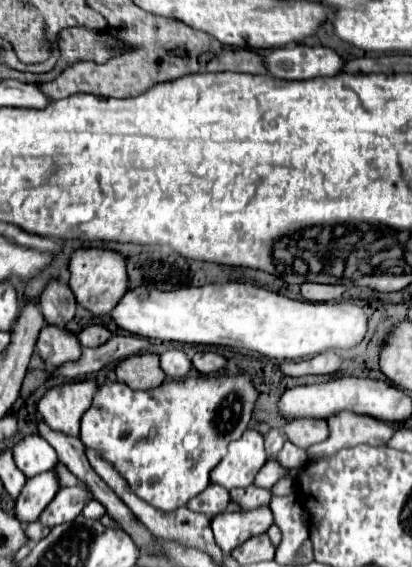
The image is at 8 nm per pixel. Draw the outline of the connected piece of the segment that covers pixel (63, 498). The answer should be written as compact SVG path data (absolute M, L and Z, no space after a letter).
M66 486L60 488L50 506L40 514L40 522L54 528L64 522L72 522L90 500L90 494L84 486Z

